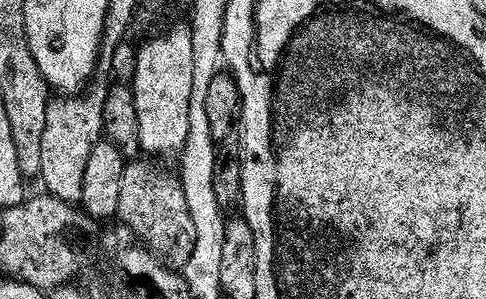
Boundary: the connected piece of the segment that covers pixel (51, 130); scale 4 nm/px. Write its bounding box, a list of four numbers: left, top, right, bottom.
[40,79,111,204]

